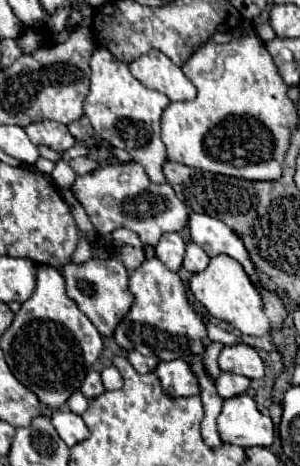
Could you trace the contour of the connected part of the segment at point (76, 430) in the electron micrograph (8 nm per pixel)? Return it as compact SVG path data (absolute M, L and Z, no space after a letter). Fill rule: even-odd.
M67 409L53 411L51 423L57 429L59 437L67 443L67 447L73 447L75 443L79 443L79 441L83 441L83 439L89 437L89 429L87 429L85 421L79 415L69 413Z

